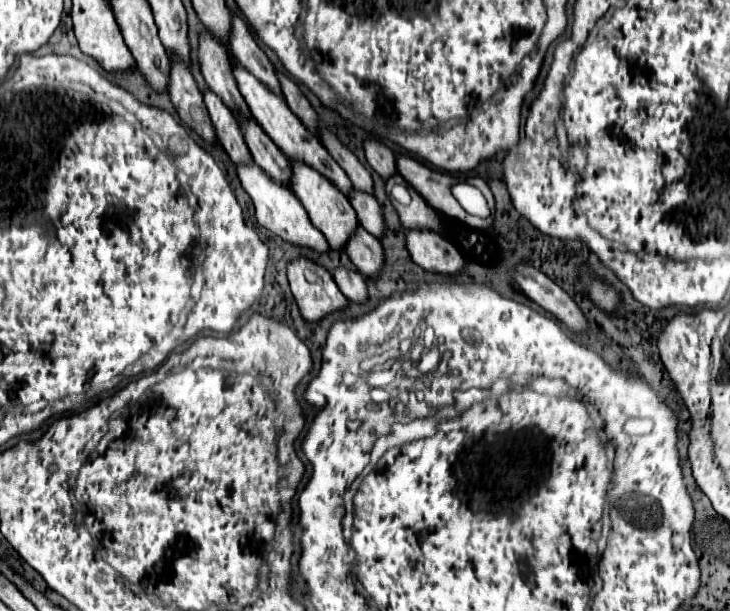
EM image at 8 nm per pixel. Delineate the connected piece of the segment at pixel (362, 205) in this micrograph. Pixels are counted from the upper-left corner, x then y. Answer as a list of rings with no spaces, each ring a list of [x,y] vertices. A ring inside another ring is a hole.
[[[351,188],[347,198],[349,198],[351,206],[355,208],[357,218],[363,224],[363,228],[367,232],[373,232],[373,236],[381,238],[383,236],[383,216],[381,216],[381,208],[379,208],[377,200],[371,194],[361,192],[357,188]]]

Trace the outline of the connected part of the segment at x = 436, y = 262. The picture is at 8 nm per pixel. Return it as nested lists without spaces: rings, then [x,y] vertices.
[[[407,228],[405,240],[413,262],[429,272],[455,274],[465,266],[461,252],[445,236],[435,234],[433,230]]]

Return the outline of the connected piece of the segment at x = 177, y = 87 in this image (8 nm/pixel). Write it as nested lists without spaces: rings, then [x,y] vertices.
[[[167,54],[171,68],[169,68],[169,96],[171,102],[175,104],[181,120],[193,128],[201,138],[207,142],[217,142],[217,136],[213,132],[213,126],[209,124],[209,114],[205,112],[203,104],[203,94],[199,92],[189,66],[177,56],[177,54]]]

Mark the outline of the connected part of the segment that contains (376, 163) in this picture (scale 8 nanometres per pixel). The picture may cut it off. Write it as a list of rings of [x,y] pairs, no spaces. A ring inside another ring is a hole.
[[[367,138],[367,140],[363,142],[363,150],[365,150],[365,158],[367,158],[369,166],[371,166],[381,178],[391,176],[393,172],[397,172],[393,150],[389,150],[383,142],[373,140],[373,138]]]

